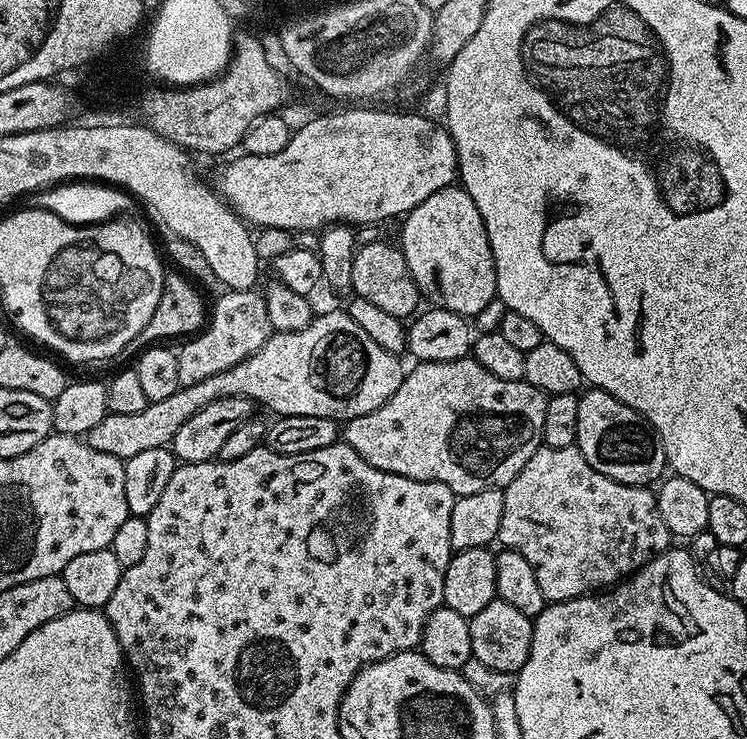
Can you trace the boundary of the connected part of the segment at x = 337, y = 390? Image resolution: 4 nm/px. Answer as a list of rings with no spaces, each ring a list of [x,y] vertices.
[[[347,311],[324,312],[313,315],[312,321],[302,330],[290,330],[289,332],[273,332],[250,358],[238,362],[236,366],[230,366],[230,370],[222,370],[220,374],[210,374],[210,378],[202,378],[202,382],[194,382],[194,386],[179,388],[170,398],[162,398],[162,402],[148,403],[146,410],[139,414],[118,414],[109,412],[90,430],[86,437],[86,443],[94,450],[102,450],[104,454],[114,454],[119,460],[134,458],[145,450],[158,450],[169,447],[182,427],[182,422],[194,418],[202,406],[210,406],[210,402],[230,398],[231,396],[244,396],[247,400],[257,405],[265,404],[270,411],[276,412],[277,417],[293,416],[294,414],[314,414],[314,418],[330,418],[337,422],[347,422],[378,410],[402,386],[405,365],[400,365],[401,357],[390,350],[382,350],[354,318],[348,316]]]

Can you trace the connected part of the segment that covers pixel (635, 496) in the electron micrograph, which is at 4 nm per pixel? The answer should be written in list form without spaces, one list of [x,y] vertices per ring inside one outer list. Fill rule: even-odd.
[[[541,446],[530,458],[530,462],[526,462],[526,466],[522,466],[522,470],[518,470],[516,477],[508,483],[507,488],[503,489],[503,494],[504,505],[502,506],[499,543],[504,543],[503,547],[509,552],[522,554],[522,558],[526,558],[526,562],[530,562],[530,566],[534,570],[534,579],[537,580],[544,599],[548,602],[572,600],[576,596],[587,596],[597,590],[611,589],[631,576],[632,573],[637,572],[643,564],[650,563],[655,556],[665,552],[674,540],[672,532],[666,526],[666,522],[662,522],[662,514],[658,514],[656,494],[651,487],[639,484],[623,484],[614,478],[606,478],[606,474],[594,470],[594,466],[590,466],[590,462],[586,462],[586,458],[575,446],[571,448],[546,448]]]

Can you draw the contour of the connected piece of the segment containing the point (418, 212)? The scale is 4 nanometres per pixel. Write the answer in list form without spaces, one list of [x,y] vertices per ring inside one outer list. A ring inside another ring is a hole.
[[[462,186],[443,188],[426,202],[414,206],[414,210],[403,217],[400,228],[398,247],[404,253],[406,266],[410,266],[410,274],[418,286],[421,297],[429,305],[445,308],[465,318],[473,318],[491,306],[496,294],[496,263],[490,250],[490,242],[486,234],[486,226],[482,222],[482,214],[478,214],[478,206],[474,206],[474,198],[466,194]]]

